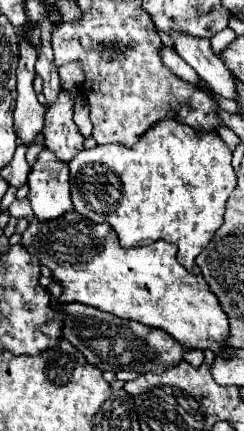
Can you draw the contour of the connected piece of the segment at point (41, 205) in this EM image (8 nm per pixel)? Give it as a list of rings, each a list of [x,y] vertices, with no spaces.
[[[44,149],[28,175],[28,199],[38,219],[56,219],[74,209],[70,201],[68,165],[60,163],[52,151]]]

